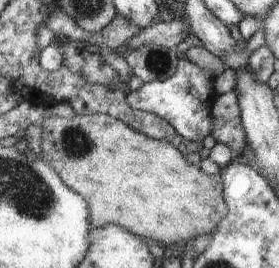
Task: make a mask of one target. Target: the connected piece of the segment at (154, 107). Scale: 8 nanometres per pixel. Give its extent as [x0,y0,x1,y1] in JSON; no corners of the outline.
[127,59,217,141]

